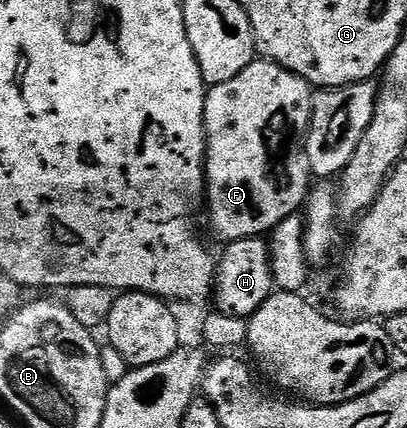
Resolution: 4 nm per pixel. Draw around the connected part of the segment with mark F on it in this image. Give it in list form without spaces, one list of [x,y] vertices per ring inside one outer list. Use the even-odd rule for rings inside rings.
[[[257,58],[238,77],[230,77],[230,81],[218,83],[207,88],[204,96],[204,178],[206,180],[206,211],[208,207],[208,219],[212,222],[212,227],[216,230],[216,235],[223,241],[234,239],[255,239],[264,237],[271,232],[272,228],[277,227],[287,215],[295,215],[305,206],[310,194],[308,179],[310,172],[308,169],[308,158],[304,152],[304,135],[292,123],[306,125],[312,119],[312,96],[314,88],[302,77],[282,69],[282,65],[270,63],[266,59]]]

